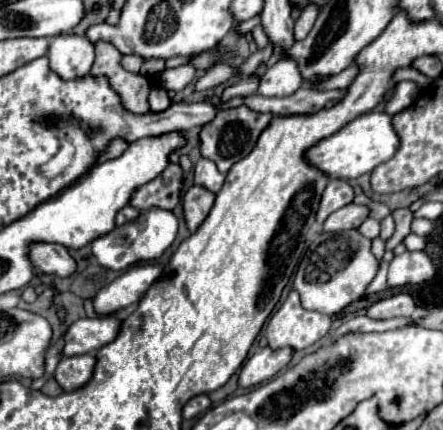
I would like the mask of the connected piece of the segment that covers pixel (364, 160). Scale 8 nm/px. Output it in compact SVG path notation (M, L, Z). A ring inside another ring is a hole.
M371 111L353 119L335 135L319 141L313 149L309 149L307 159L313 165L317 165L317 169L325 171L329 177L351 181L351 179L357 179L359 175L371 173L381 163L389 161L399 151L399 147L401 147L401 141L393 127L393 117L385 111Z

